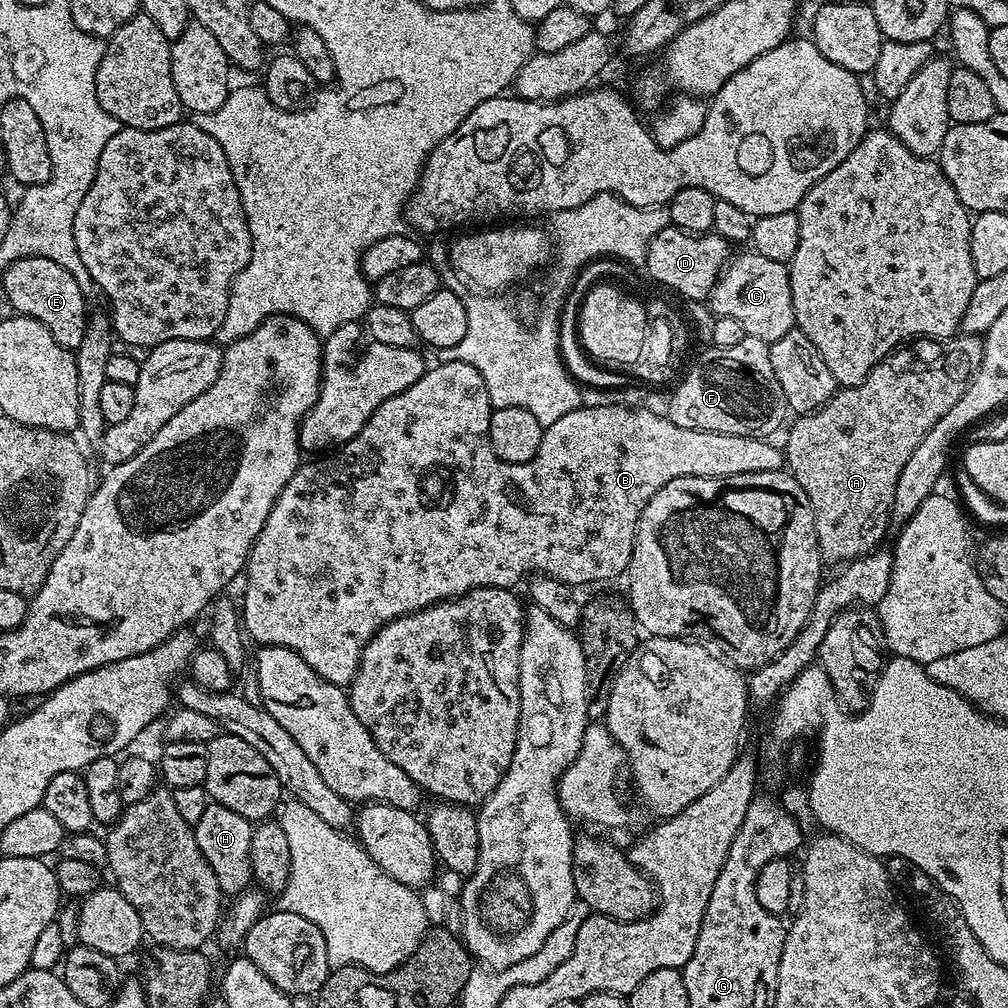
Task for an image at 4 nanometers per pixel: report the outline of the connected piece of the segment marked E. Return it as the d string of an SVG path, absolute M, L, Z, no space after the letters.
M41 256L18 258L9 268L3 269L2 276L4 296L15 315L29 316L42 322L42 326L46 326L46 330L54 334L54 342L58 342L58 346L69 350L82 346L90 307L84 301L87 300L86 294L78 286L78 282L74 282L74 278L66 274L66 270L58 266L58 262Z

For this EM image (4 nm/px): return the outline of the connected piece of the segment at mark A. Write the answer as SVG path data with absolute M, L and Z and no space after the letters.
M957 334L950 340L917 338L878 362L858 386L840 388L821 408L797 415L796 421L791 421L788 441L782 444L786 468L798 486L806 490L806 498L810 498L818 550L825 565L843 566L881 547L880 539L890 525L894 490L902 466L906 466L918 442L930 434L930 426L962 398L983 357L984 342L979 336Z

